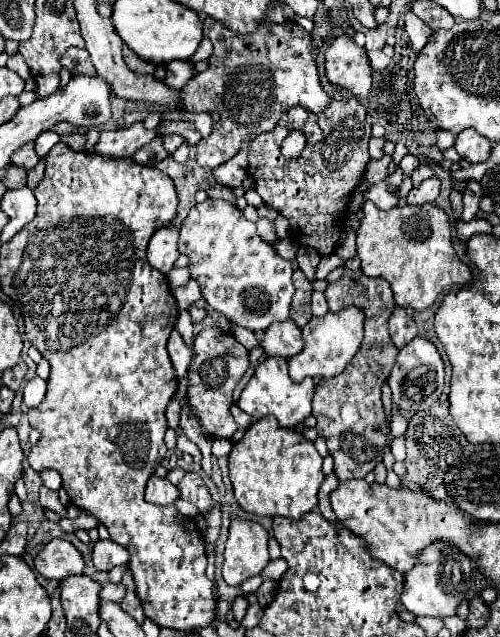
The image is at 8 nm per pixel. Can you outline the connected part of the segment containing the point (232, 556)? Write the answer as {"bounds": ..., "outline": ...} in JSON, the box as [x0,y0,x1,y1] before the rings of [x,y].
{"bounds":[223,519,269,585],"outline":[[[233,519],[225,543],[223,579],[227,585],[241,585],[245,579],[255,577],[269,563],[267,531],[253,521]]]}

